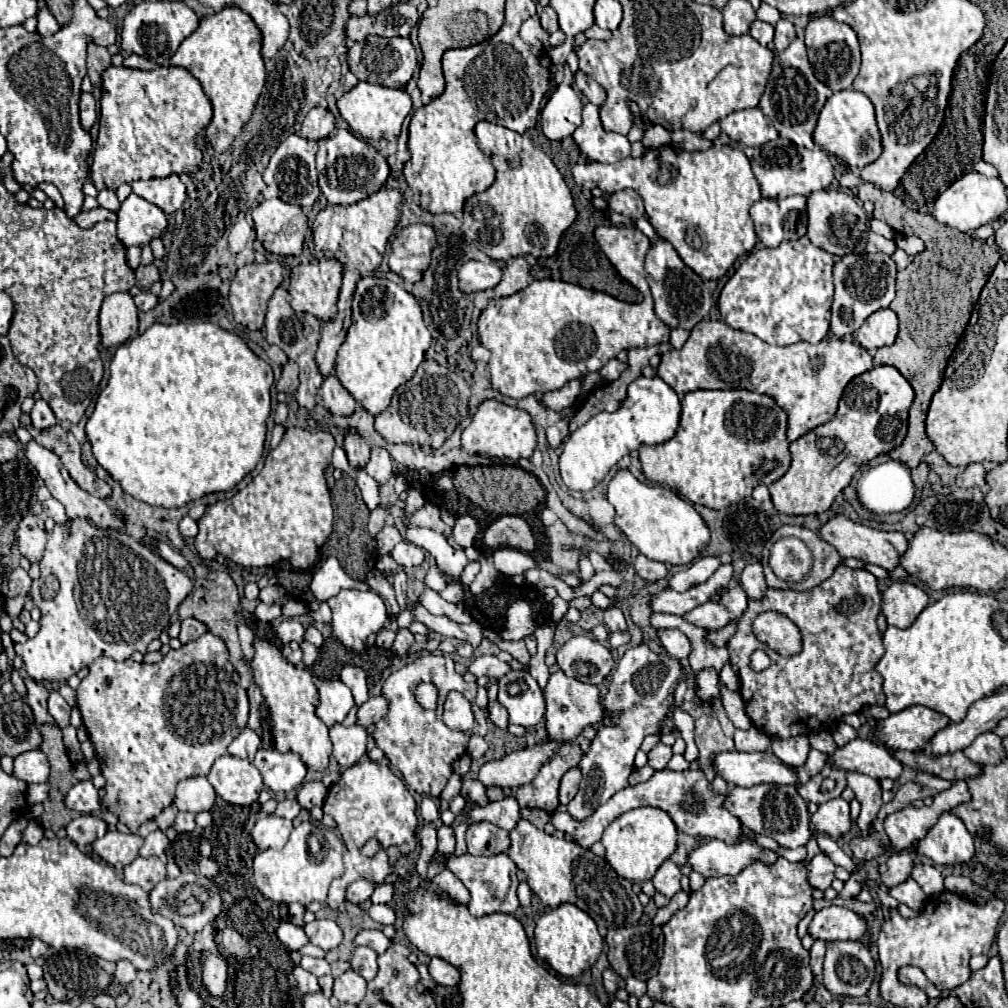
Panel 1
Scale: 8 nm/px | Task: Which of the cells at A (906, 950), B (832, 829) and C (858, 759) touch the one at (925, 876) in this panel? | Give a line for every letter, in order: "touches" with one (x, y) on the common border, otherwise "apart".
A: touches (936, 893)
B: apart
C: apart

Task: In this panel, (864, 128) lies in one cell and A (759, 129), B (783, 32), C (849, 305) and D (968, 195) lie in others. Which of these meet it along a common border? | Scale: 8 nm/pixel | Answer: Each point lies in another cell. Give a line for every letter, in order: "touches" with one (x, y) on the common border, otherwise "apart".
A: apart
B: apart
C: apart
D: apart

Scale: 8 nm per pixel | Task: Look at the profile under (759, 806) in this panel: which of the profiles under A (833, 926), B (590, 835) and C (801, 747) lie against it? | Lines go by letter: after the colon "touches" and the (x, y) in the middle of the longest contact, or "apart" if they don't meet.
A: apart
B: touches (729, 811)
C: apart

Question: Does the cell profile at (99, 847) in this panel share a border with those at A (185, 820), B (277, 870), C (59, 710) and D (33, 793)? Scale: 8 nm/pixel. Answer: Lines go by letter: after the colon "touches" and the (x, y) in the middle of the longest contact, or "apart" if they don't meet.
A: apart
B: apart
C: apart
D: apart

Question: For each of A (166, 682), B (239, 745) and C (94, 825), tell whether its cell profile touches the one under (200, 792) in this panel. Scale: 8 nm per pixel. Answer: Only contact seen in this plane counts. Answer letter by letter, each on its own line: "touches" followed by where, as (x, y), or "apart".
A: touches (183, 779)
B: apart
C: apart

